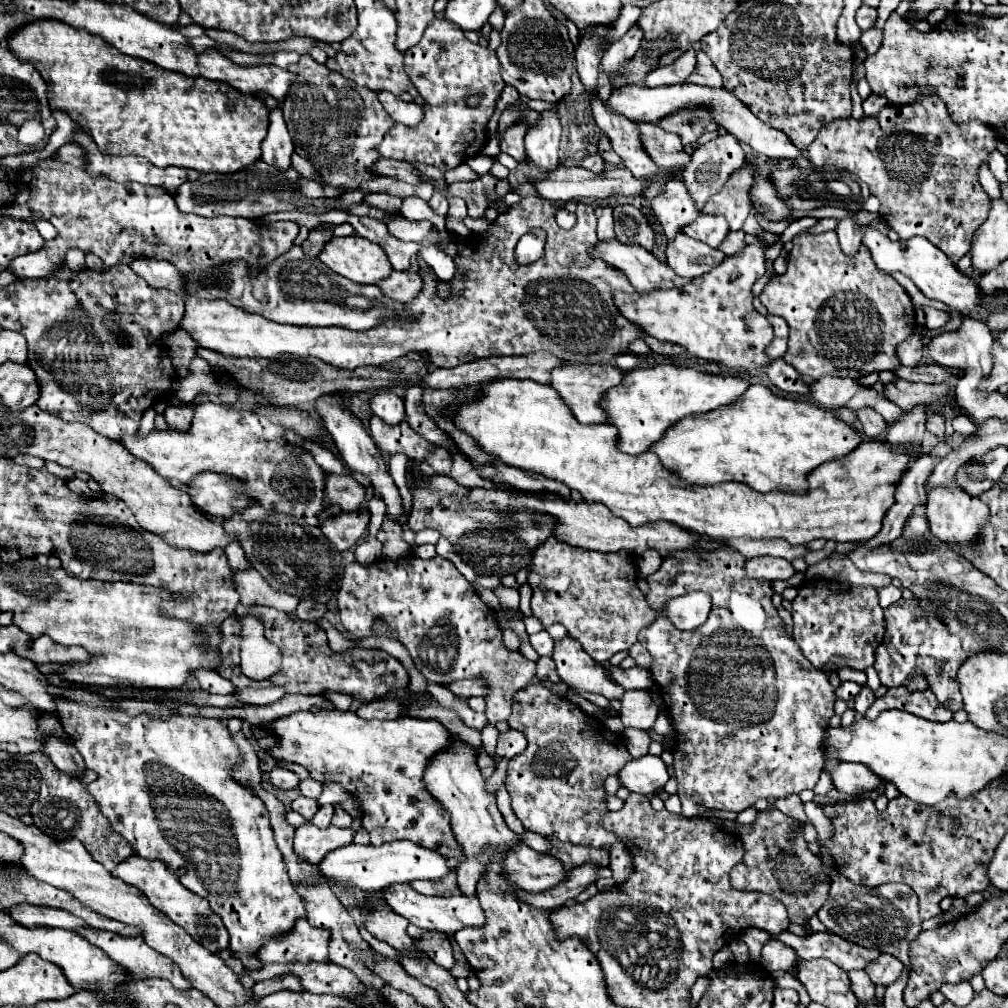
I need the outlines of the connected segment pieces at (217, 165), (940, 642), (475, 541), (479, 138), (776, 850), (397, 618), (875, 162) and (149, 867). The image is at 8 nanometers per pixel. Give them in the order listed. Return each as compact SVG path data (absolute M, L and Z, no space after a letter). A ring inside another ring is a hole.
M31 20L33 24L23 24L19 28L15 28L7 40L3 40L1 44L5 48L9 48L19 60L23 62L29 62L29 64L35 64L35 70L43 76L45 84L51 88L47 92L47 100L49 100L49 108L55 112L55 110L61 110L65 114L69 114L69 118L79 126L83 128L85 132L91 134L91 138L95 140L97 148L103 152L103 154L113 154L113 156L129 156L129 154L135 154L135 156L143 156L147 158L149 162L153 162L155 166L159 168L167 168L167 166L183 166L183 168L195 168L195 170L201 170L201 172L237 172L237 170L243 170L245 166L249 166L251 162L259 160L261 158L261 142L267 134L267 126L269 126L269 110L267 106L255 98L255 96L247 96L247 94L241 94L237 92L235 88L231 88L229 84L219 84L219 82L211 82L211 80L203 80L203 78L191 78L191 76L183 76L179 72L171 72L171 70L163 70L159 68L157 64L151 64L143 58L135 58L135 56L127 56L123 52L119 52L117 48L113 48L111 44L105 44L105 40L101 36L91 36L89 32L83 32L79 28L71 28L59 20Z
M901 598L885 608L885 628L887 636L883 638L883 644L879 644L873 664L881 684L887 688L905 686L913 672L921 670L937 700L949 710L961 710L963 700L957 688L957 668L963 664L967 654L963 654L959 638L951 636L947 626L933 612L919 608L919 600L915 598Z
M435 474L427 476L427 482L427 488L409 486L413 496L409 528L413 532L421 532L425 528L437 530L453 544L461 560L481 576L517 574L523 566L531 564L535 548L553 536L553 524L557 524L557 520L551 514L511 512L511 516L499 516L499 512L483 512L479 508L471 508L471 504L463 504L463 496L467 496L471 490L459 486L453 478Z
M433 20L425 30L423 40L405 52L405 72L427 102L425 118L415 128L395 124L381 142L379 154L383 158L431 164L441 172L461 164L459 160L451 166L447 154L461 154L463 158L479 154L487 141L487 122L493 114L495 100L505 86L495 52L469 42L459 26L449 24L447 20ZM477 92L483 92L481 104L469 108L463 98Z
M777 808L759 812L757 822L737 826L737 834L745 846L743 860L731 870L731 886L737 890L767 892L785 904L789 920L807 924L809 918L825 904L829 896L829 880L823 880L823 862L815 856L803 838L805 822L795 820ZM791 828L799 828L799 836L791 840Z
M441 556L429 560L399 558L363 566L353 562L345 568L339 600L339 616L345 630L355 638L369 636L369 626L375 618L383 618L387 628L379 636L399 640L411 654L417 670L435 684L453 680L483 680L489 694L485 694L487 726L481 730L487 754L497 760L497 722L511 716L511 700L515 692L529 686L535 676L535 662L525 660L519 652L505 648L503 632L491 610L465 580L465 576Z
M925 96L923 100L917 100L917 102L911 102L911 104L905 104L905 106L887 106L883 108L877 116L873 118L861 118L861 120L855 120L855 118L839 118L839 120L833 120L831 124L827 124L825 128L819 130L817 138L813 140L813 144L807 148L807 158L815 164L815 166L835 166L839 170L847 170L851 172L857 180L863 180L865 184L869 184L869 190L873 196L879 198L881 202L881 208L879 208L879 214L885 218L885 222L899 234L901 240L907 240L911 236L923 236L927 238L931 244L935 244L939 250L943 250L947 254L947 258L957 264L961 260L961 256L965 256L971 248L971 238L975 234L975 230L987 220L989 216L989 210L991 210L991 198L987 196L987 192L983 190L983 186L979 184L979 168L983 162L989 162L989 154L997 150L997 138L993 134L991 128L987 128L985 124L981 124L979 120L971 120L967 124L953 124L949 114L947 114L947 108L945 108L945 102L937 96Z
M135 854L135 856L129 856L127 860L123 860L111 874L115 878L121 878L123 882L139 888L155 908L165 912L175 924L183 926L197 942L207 946L211 952L217 952L219 948L227 948L229 946L229 934L227 934L221 918L209 908L209 902L205 898L193 894L191 890L187 890L167 870L167 866L161 860L145 860L139 854Z

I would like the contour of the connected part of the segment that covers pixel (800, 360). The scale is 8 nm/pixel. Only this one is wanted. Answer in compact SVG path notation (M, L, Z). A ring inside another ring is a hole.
M805 230L797 234L793 238L793 250L787 258L787 272L771 280L759 300L769 314L779 314L791 328L789 348L783 360L799 370L801 376L811 376L815 380L823 376L863 378L877 370L895 370L901 366L895 346L915 330L915 310L901 284L893 276L875 268L875 262L865 246L859 248L855 258L847 258L839 248L835 232L813 236Z

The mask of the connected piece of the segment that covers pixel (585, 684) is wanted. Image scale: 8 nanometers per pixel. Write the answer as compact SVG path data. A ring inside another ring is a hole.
M569 636L561 642L555 642L555 652L553 660L557 664L559 676L577 690L601 694L607 700L621 700L625 690L611 680L609 666L599 664L579 648L579 642L571 640Z

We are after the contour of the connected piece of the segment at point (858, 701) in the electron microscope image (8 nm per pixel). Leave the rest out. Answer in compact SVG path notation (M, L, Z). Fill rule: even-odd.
M863 686L861 692L855 696L855 710L863 714L875 702L875 692L869 686Z

